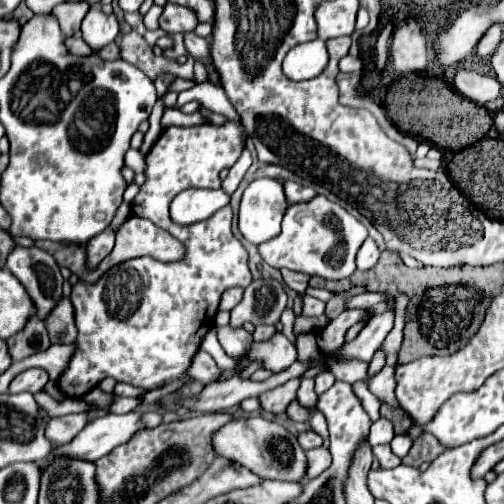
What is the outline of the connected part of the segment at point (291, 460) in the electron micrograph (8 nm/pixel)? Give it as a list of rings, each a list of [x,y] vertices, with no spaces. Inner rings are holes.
[[[262,417],[236,419],[216,431],[212,443],[218,455],[248,467],[254,475],[262,479],[300,483],[306,477],[306,451],[300,447],[298,439],[292,433],[288,433],[282,425],[274,421],[266,421]]]

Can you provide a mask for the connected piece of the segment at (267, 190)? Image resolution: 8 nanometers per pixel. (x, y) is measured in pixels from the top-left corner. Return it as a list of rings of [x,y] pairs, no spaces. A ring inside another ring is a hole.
[[[278,179],[252,181],[240,201],[238,229],[242,237],[254,245],[260,245],[280,233],[280,221],[288,203]]]

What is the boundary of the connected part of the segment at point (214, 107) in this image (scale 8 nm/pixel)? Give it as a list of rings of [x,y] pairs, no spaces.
[[[204,81],[204,83],[188,89],[188,91],[182,91],[180,97],[178,97],[178,107],[182,107],[184,103],[188,103],[192,99],[202,99],[202,107],[204,109],[208,109],[212,113],[220,113],[226,119],[238,121],[238,113],[230,105],[230,101],[228,101],[228,97],[226,97],[222,87],[214,87],[208,81]]]

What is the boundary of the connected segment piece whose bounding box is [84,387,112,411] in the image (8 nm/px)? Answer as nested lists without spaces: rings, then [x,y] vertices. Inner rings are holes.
[[[96,387],[96,389],[92,389],[90,391],[90,395],[86,395],[84,397],[84,401],[86,403],[94,403],[94,405],[98,405],[98,409],[106,409],[108,405],[110,405],[110,401],[112,401],[112,395],[106,395],[106,393],[102,393],[100,391],[100,387]]]

